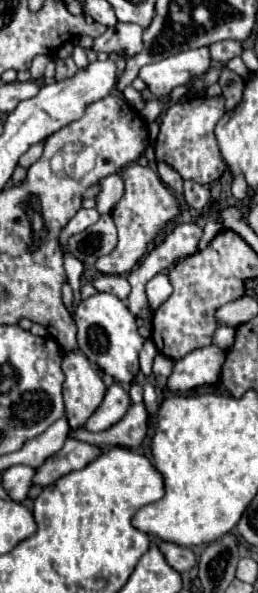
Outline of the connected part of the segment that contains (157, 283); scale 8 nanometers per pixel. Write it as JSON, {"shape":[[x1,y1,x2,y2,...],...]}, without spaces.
{"shape":[[158,273,154,275,148,285,146,285,146,295,148,295,148,303,150,303,150,309,156,311,170,295,172,295,172,283,168,279,166,273]]}

